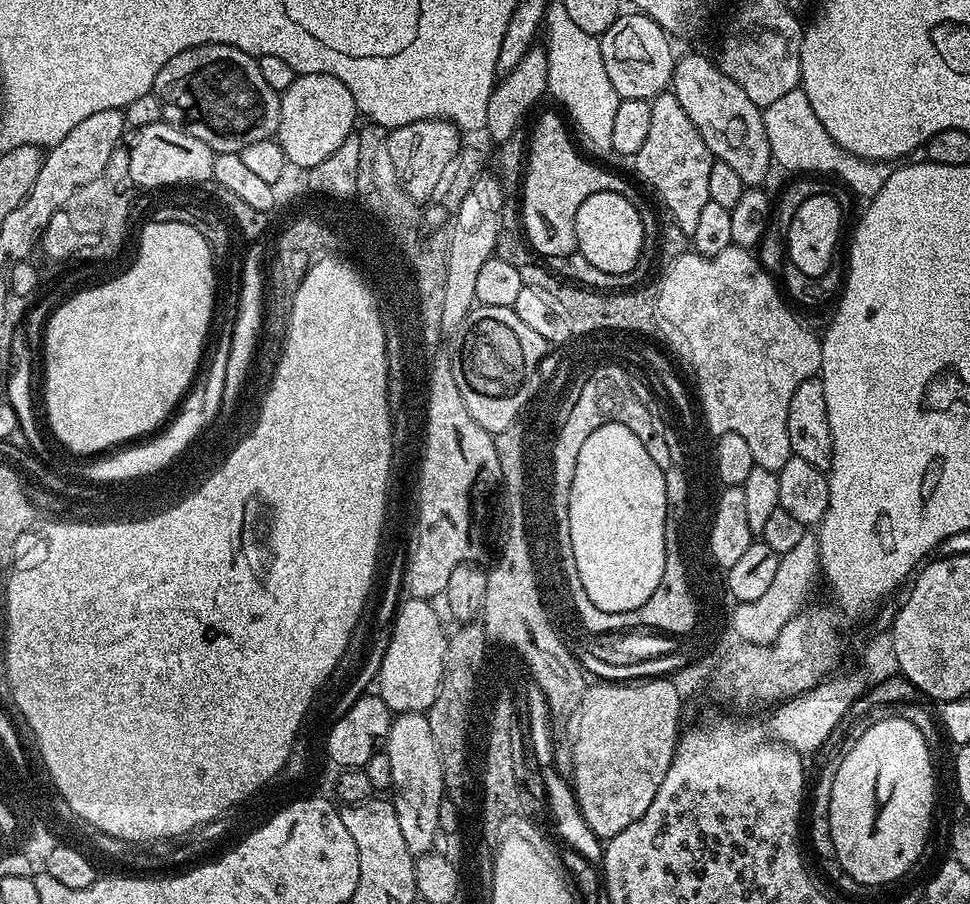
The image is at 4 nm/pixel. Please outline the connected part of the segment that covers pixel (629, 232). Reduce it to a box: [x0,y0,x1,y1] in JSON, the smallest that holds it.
[574,192,644,276]

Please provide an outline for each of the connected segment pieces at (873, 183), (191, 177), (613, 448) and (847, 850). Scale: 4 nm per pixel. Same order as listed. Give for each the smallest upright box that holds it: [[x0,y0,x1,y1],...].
[[763,87,893,198],[127,122,214,188],[569,424,667,612],[828,716,936,886]]

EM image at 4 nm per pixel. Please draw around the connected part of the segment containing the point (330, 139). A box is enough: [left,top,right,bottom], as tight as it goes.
[274,74,357,170]

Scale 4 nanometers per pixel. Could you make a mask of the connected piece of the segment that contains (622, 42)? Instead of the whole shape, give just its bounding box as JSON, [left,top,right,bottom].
[599,10,674,101]

